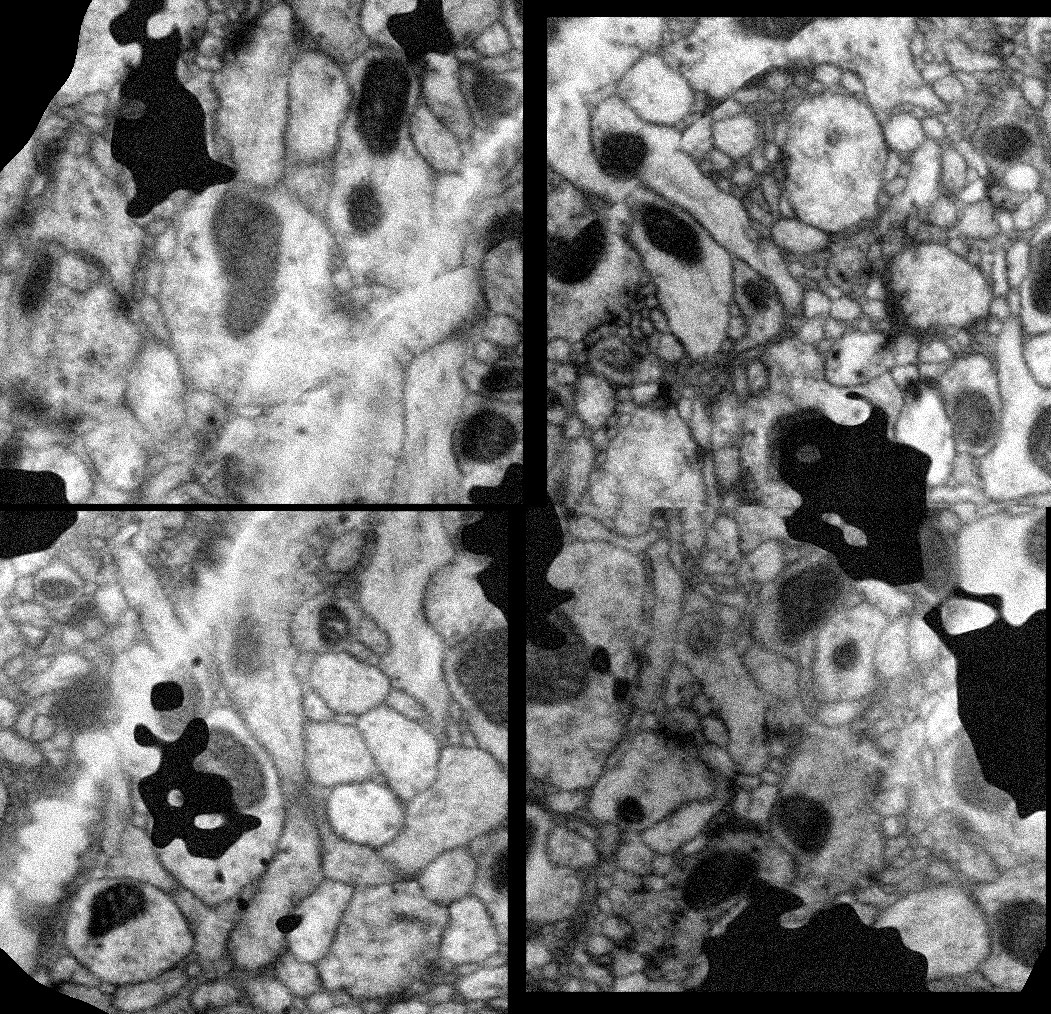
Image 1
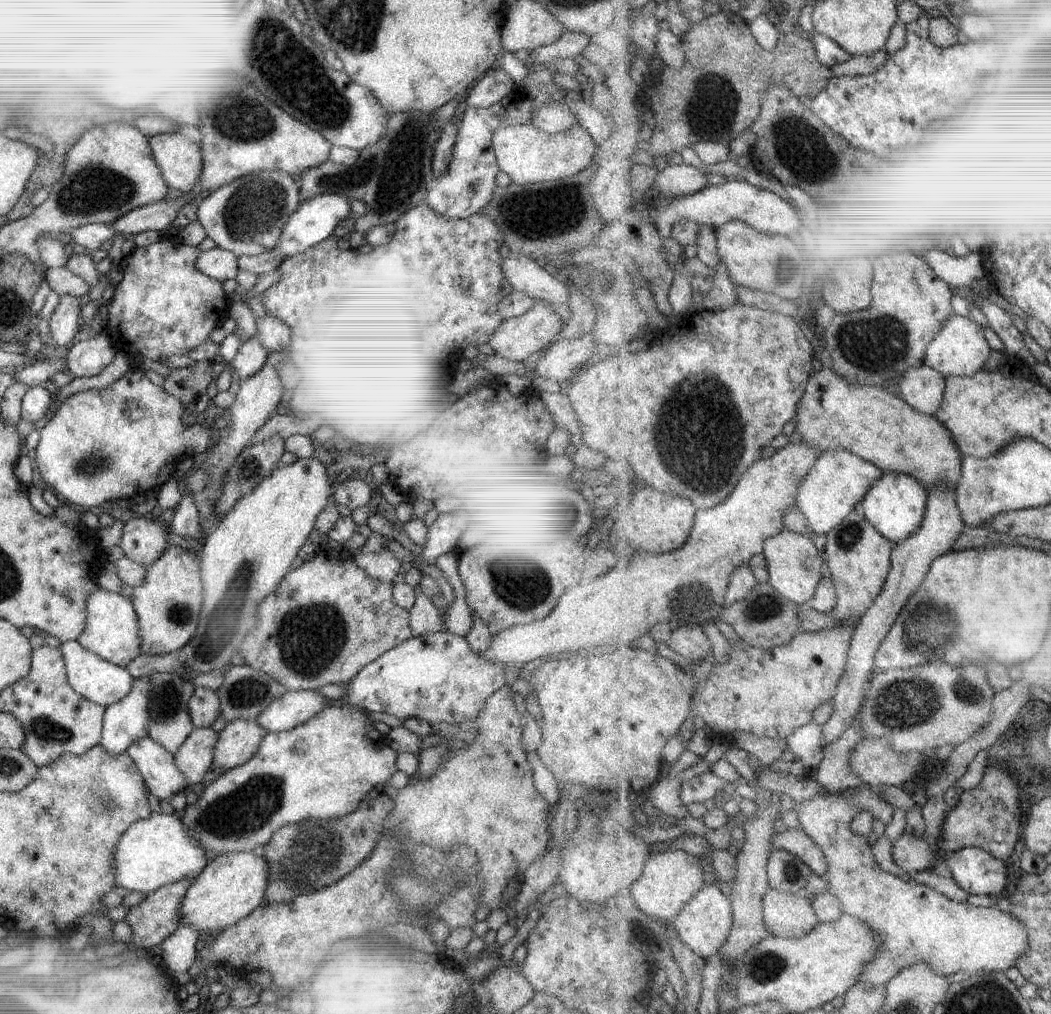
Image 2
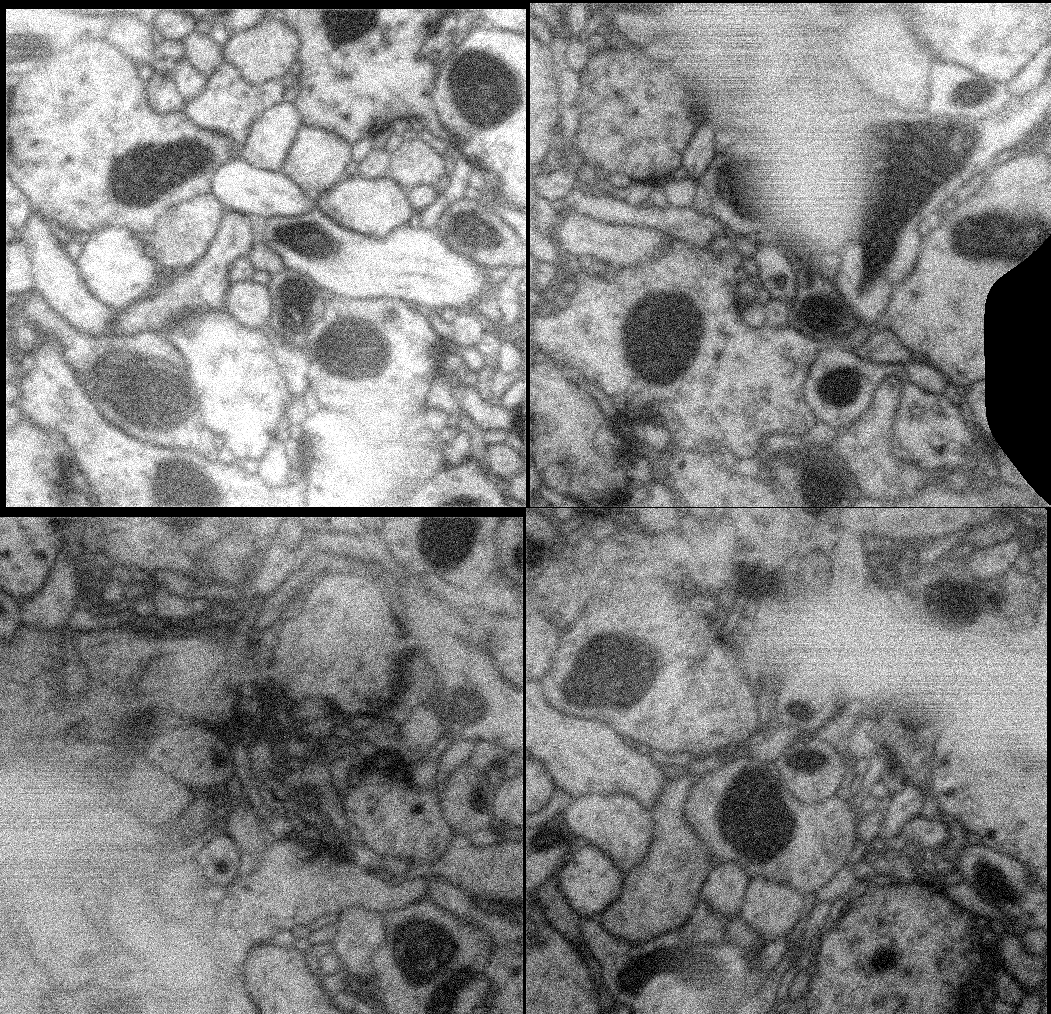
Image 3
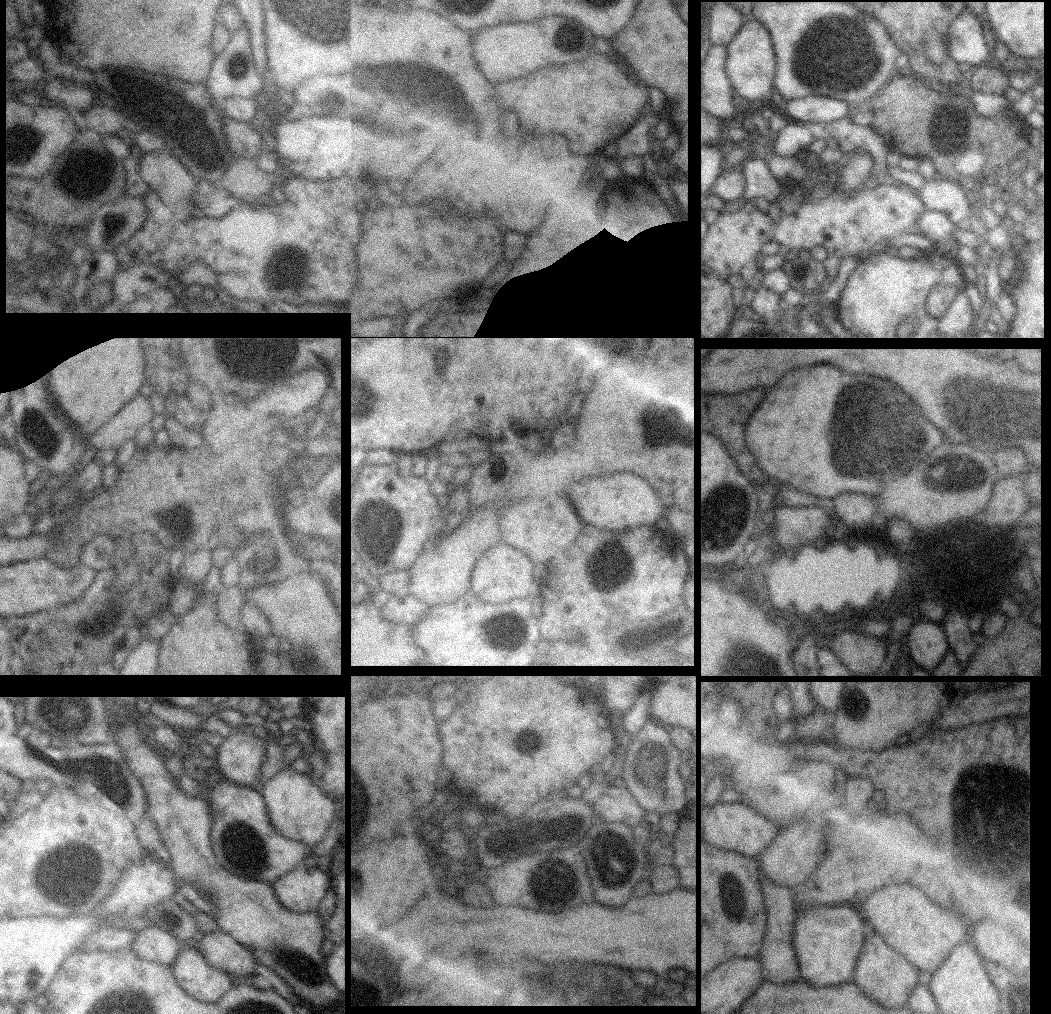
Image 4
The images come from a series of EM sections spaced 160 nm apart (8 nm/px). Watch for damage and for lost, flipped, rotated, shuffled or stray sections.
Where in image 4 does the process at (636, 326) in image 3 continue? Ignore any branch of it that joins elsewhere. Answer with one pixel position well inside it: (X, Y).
(311, 248)

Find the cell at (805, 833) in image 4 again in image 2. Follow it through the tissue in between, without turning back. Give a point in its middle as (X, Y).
(924, 389)

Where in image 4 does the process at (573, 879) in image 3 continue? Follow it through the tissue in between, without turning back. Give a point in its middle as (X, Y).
(826, 941)

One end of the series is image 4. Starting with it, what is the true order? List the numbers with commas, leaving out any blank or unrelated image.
4, 1, 2, 3

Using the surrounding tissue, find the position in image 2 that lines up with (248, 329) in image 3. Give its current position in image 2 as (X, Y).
(281, 741)

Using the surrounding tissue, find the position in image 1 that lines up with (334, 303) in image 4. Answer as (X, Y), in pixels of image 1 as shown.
(781, 398)

